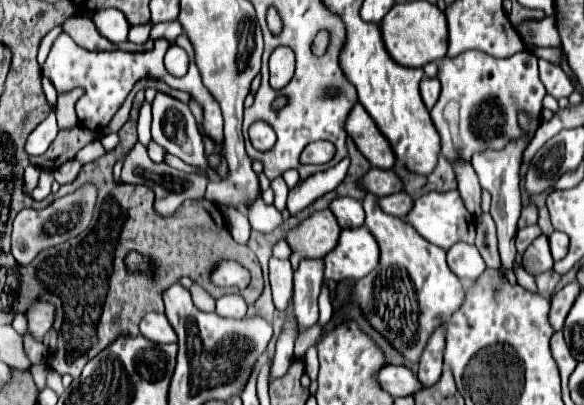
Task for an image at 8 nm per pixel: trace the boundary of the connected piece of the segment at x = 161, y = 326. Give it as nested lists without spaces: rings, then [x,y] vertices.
[[[157,312],[147,314],[147,316],[141,320],[139,330],[141,330],[141,336],[145,336],[147,340],[151,340],[151,342],[155,342],[155,344],[177,342],[177,336],[175,336],[171,324],[167,322],[165,314],[157,314]]]

